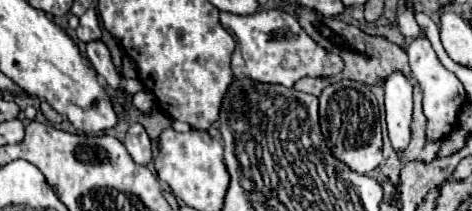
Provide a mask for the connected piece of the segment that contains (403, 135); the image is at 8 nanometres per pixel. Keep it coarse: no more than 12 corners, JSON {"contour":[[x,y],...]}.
{"contour":[[385,80],[387,132],[399,158],[411,140],[411,82]]}

